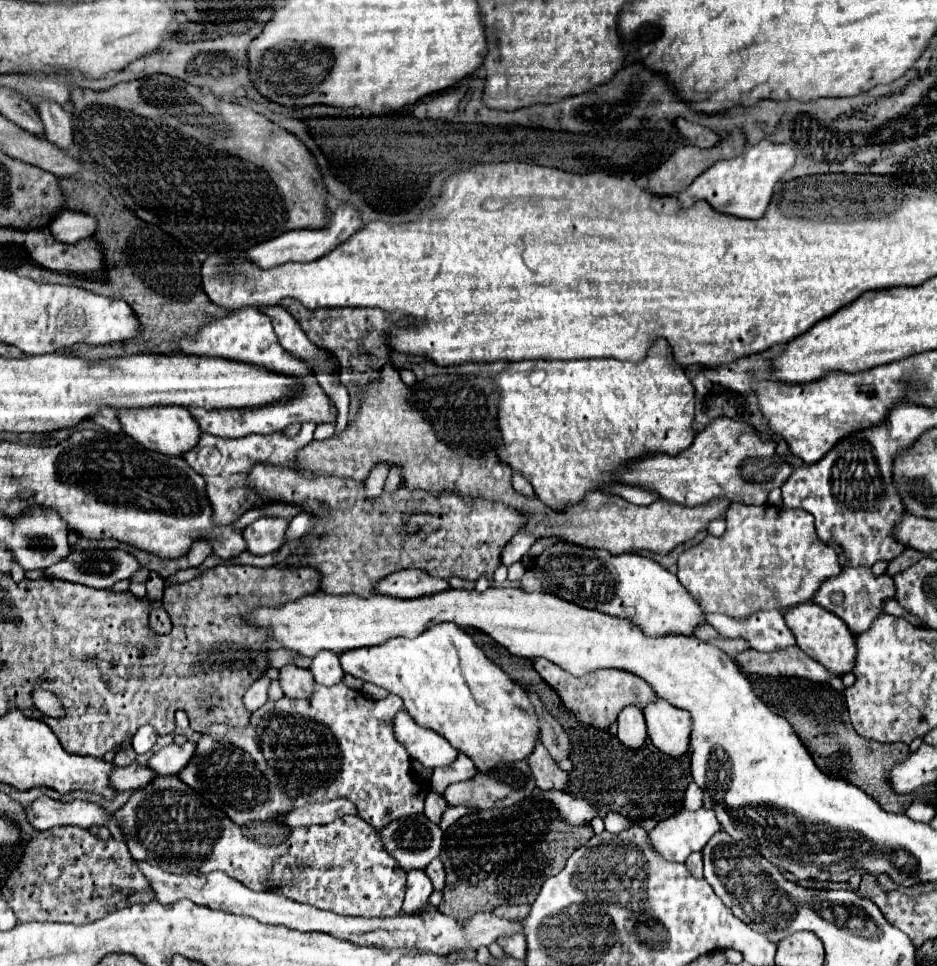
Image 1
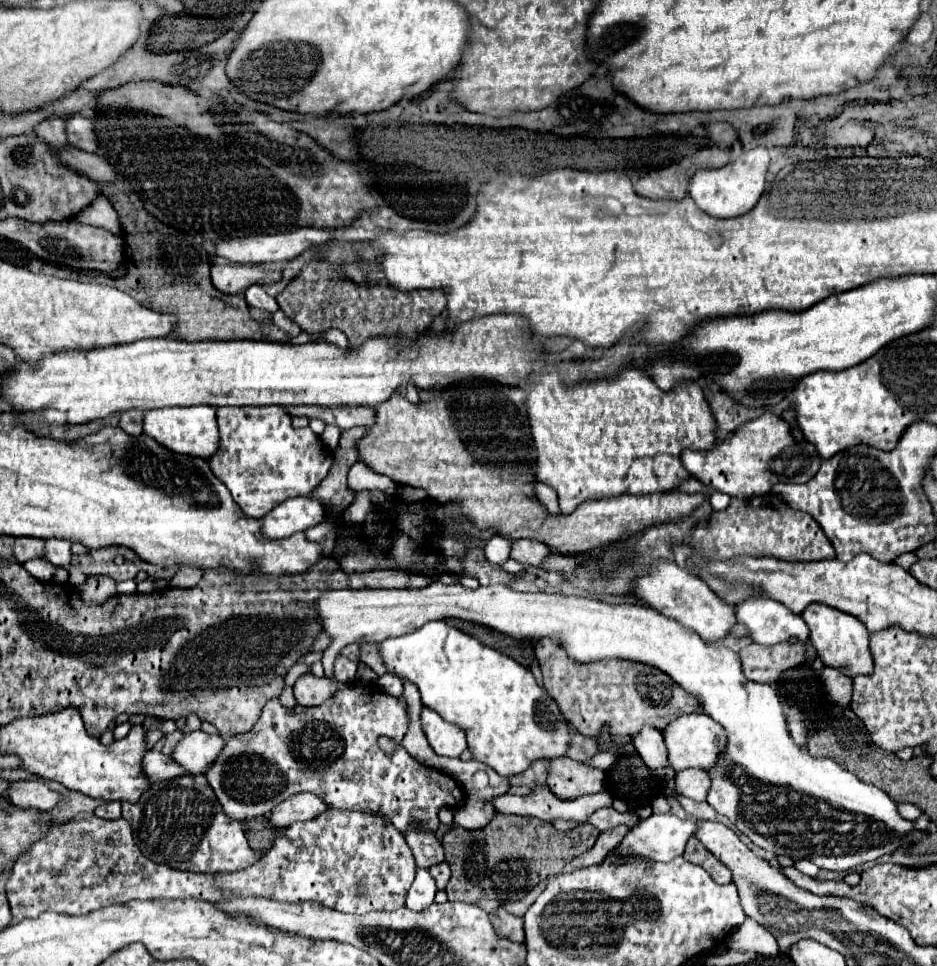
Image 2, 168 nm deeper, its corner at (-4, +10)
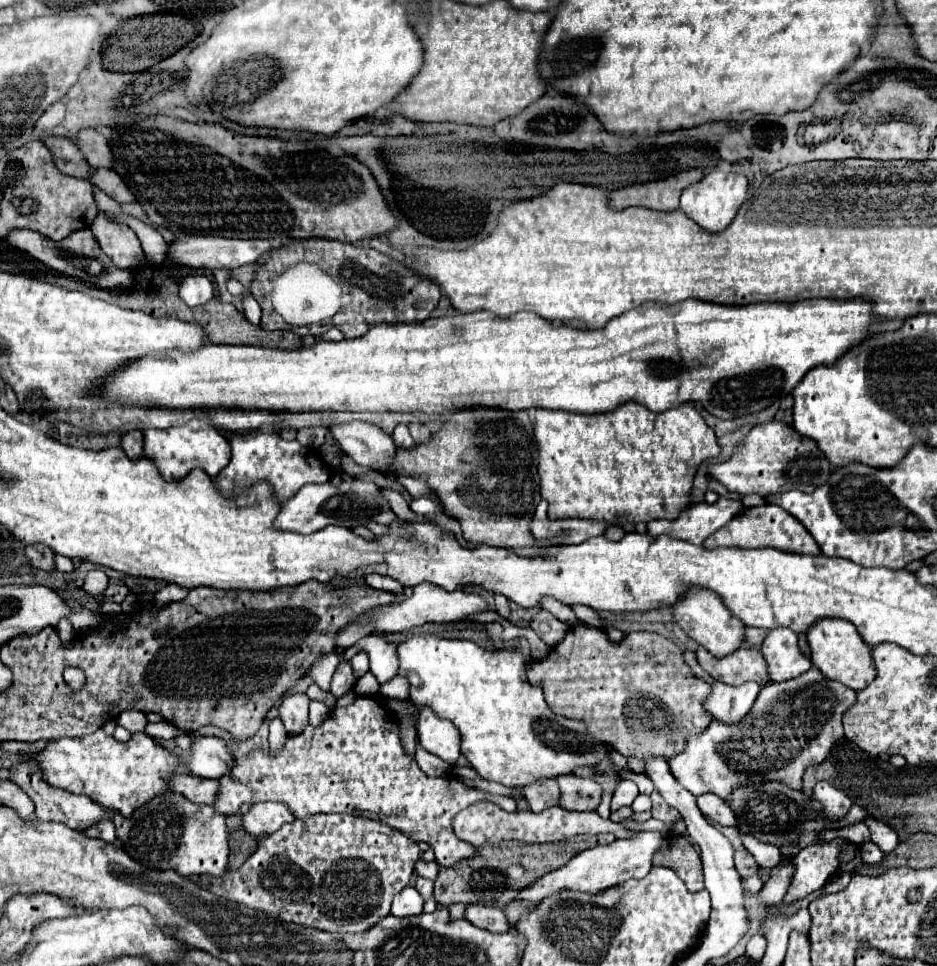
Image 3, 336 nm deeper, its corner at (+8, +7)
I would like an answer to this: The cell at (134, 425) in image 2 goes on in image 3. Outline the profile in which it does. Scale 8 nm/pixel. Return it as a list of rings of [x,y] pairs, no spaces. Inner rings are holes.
[[[130,431],[130,433],[126,433],[126,435],[122,437],[122,449],[126,451],[126,455],[128,455],[132,461],[138,461],[138,459],[146,457],[142,431]]]

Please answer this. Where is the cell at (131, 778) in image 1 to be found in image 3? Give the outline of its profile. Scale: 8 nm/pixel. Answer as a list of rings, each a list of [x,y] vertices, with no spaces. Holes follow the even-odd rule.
[[[184,773],[174,775],[170,781],[170,787],[198,805],[214,805],[220,789],[216,779],[202,779],[202,777],[184,775]]]

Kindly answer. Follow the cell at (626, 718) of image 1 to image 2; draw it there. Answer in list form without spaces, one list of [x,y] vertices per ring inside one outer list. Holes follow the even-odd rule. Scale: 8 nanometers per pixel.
[[[646,724],[636,736],[632,736],[632,744],[642,756],[642,760],[650,766],[650,770],[656,770],[656,774],[662,774],[662,778],[668,782],[668,790],[664,792],[672,794],[674,792],[674,770],[668,766],[668,760],[666,760],[668,752],[664,750],[662,732]]]

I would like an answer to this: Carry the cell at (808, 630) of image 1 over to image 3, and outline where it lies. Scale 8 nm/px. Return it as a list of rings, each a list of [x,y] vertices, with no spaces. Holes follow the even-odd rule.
[[[828,619],[818,621],[812,629],[808,629],[808,645],[812,649],[812,663],[818,667],[826,677],[840,681],[842,685],[862,691],[876,679],[876,667],[872,661],[872,647],[862,641],[856,627],[844,619]]]

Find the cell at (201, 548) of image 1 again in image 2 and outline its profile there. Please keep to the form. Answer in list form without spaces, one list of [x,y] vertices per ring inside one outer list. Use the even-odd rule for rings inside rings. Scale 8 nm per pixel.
[[[180,566],[178,572],[174,574],[174,578],[170,580],[170,586],[174,586],[174,588],[192,588],[200,582],[202,574],[204,572],[198,566]]]

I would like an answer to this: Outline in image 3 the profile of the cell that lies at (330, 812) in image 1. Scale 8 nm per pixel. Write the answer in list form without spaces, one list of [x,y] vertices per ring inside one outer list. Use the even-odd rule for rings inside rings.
[[[254,803],[248,813],[242,815],[242,829],[250,835],[270,835],[284,823],[294,821],[286,805],[280,803]]]

